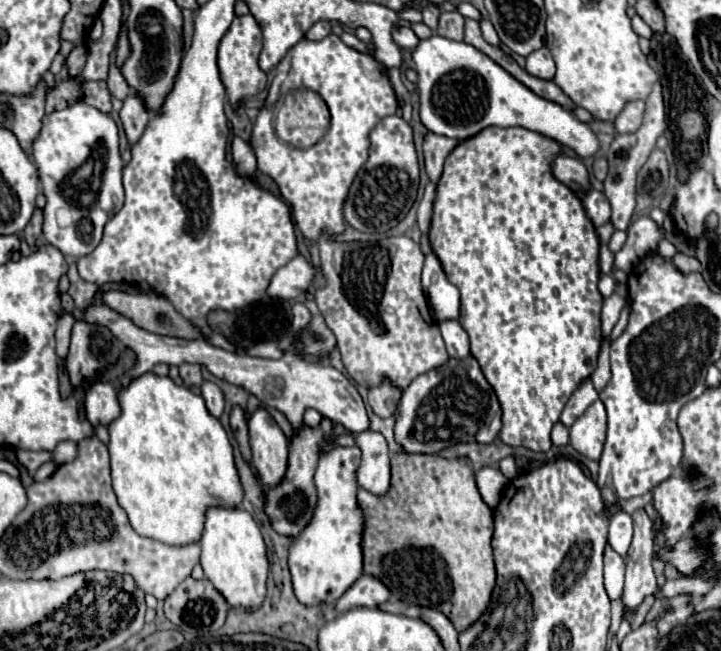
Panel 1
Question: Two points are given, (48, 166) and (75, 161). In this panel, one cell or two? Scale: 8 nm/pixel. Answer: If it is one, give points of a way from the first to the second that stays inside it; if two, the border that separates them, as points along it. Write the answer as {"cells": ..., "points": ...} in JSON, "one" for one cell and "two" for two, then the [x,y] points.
{"cells":"one","points":[[61,165]]}

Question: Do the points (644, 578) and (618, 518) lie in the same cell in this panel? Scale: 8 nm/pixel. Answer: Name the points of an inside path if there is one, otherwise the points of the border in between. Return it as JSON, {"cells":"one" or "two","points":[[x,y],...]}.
{"cells":"two","points":[[625,560],[627,558],[627,553],[629,552],[629,547],[631,546],[634,533],[632,517],[630,515]]}

